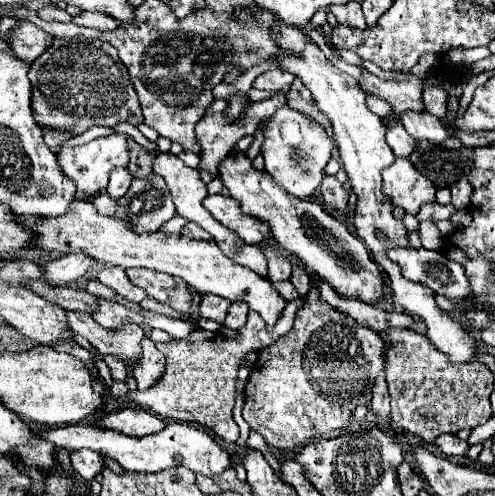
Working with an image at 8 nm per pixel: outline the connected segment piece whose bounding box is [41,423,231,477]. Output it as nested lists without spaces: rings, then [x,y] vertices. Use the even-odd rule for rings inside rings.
[[[169,423],[163,431],[151,433],[147,437],[127,437],[123,433],[115,433],[101,427],[91,425],[67,425],[59,429],[51,429],[41,433],[47,441],[53,441],[55,447],[65,447],[67,451],[77,449],[93,449],[97,453],[113,457],[123,469],[137,471],[137,473],[159,473],[169,467],[185,465],[191,471],[203,473],[207,477],[215,477],[223,473],[223,469],[231,467],[231,453],[219,447],[219,443],[203,429],[197,429],[187,423]]]

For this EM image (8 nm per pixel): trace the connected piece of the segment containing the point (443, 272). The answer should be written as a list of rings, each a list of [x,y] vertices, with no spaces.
[[[391,247],[391,249],[387,249],[387,257],[391,257],[391,261],[395,261],[401,267],[401,273],[403,273],[405,279],[411,279],[415,283],[427,285],[433,293],[445,295],[447,299],[451,299],[451,301],[455,301],[459,305],[465,299],[469,299],[469,295],[471,295],[469,281],[465,277],[463,267],[459,263],[447,259],[439,251],[429,251],[425,247],[421,247],[421,249],[413,249],[413,247]]]

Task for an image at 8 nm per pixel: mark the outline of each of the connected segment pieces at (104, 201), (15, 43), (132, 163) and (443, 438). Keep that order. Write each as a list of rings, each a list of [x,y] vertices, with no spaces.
[[[107,193],[97,195],[95,199],[91,199],[91,203],[93,203],[95,209],[97,209],[99,213],[103,213],[103,215],[113,215],[113,213],[115,213],[115,207],[117,207],[117,203],[115,203]]]
[[[19,19],[17,27],[13,27],[9,35],[9,47],[13,49],[13,53],[29,63],[35,61],[49,47],[49,43],[49,35],[27,19]]]
[[[133,139],[131,141],[131,159],[129,159],[129,173],[133,179],[145,179],[151,175],[151,163],[153,163],[153,155],[147,153],[145,149],[141,149],[141,145],[137,145]]]
[[[439,435],[435,441],[433,441],[437,447],[439,447],[439,451],[443,453],[443,455],[465,455],[467,453],[467,449],[469,449],[469,445],[467,445],[467,441],[463,441],[463,439],[459,439],[457,435]]]

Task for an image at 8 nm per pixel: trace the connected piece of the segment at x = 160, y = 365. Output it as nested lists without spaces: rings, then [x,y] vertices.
[[[143,337],[143,353],[139,355],[139,365],[133,369],[133,377],[137,381],[139,389],[151,387],[165,369],[165,355],[155,347],[155,343],[149,337]]]

